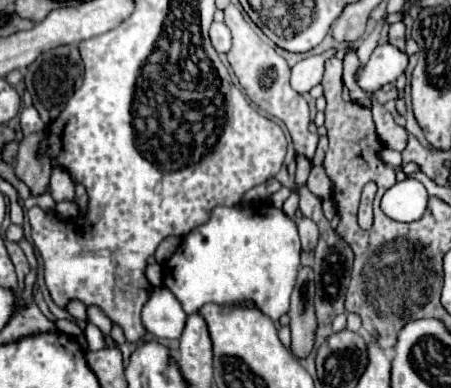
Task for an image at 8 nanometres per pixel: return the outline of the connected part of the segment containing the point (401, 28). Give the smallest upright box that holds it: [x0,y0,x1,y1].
[389,22,406,50]

